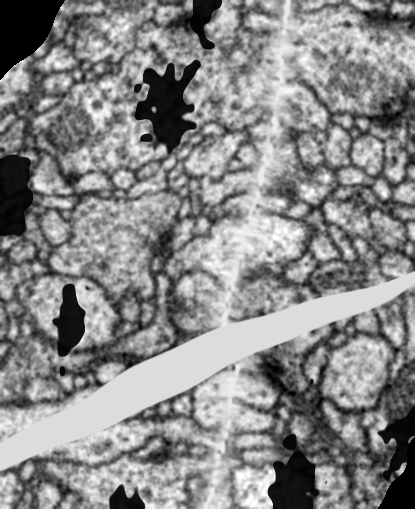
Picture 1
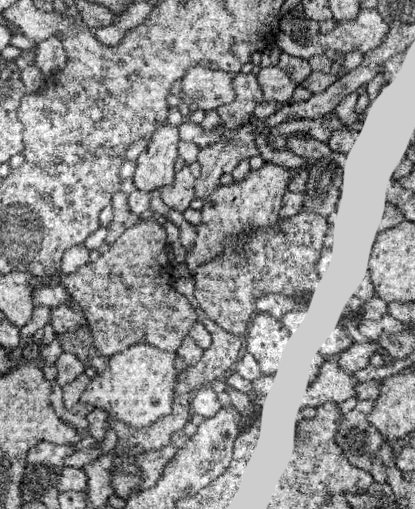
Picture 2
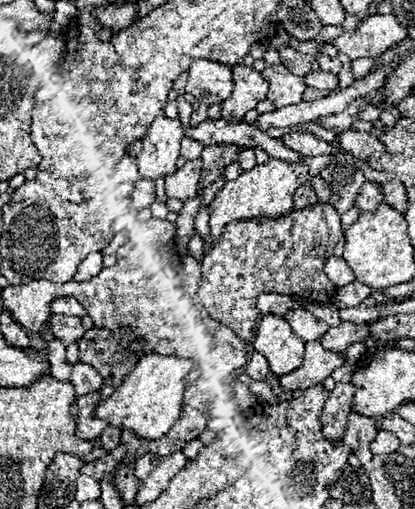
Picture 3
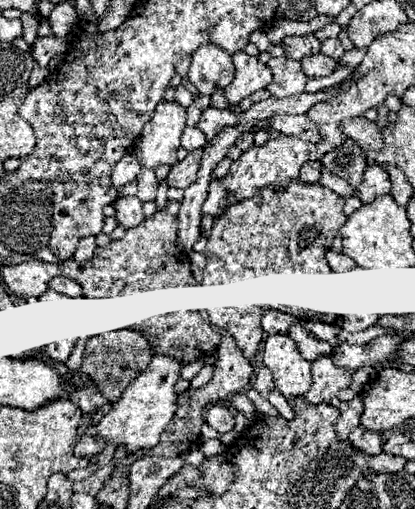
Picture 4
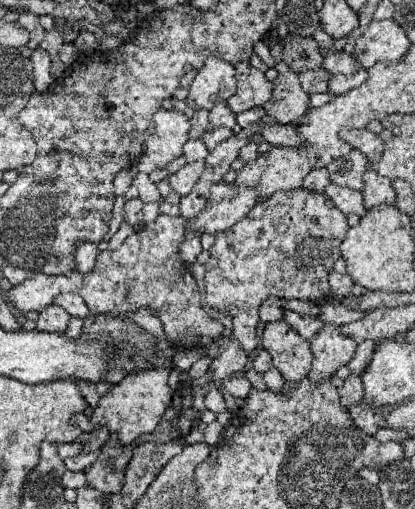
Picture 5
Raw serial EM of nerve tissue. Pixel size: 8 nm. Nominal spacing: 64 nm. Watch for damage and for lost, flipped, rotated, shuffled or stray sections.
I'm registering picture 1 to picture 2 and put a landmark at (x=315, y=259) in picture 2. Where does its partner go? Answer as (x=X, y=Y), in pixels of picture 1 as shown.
(x=306, y=345)

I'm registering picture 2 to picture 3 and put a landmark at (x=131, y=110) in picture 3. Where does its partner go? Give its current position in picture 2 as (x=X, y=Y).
(x=129, y=112)

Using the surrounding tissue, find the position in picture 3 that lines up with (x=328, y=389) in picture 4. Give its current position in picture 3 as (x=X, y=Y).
(x=322, y=366)

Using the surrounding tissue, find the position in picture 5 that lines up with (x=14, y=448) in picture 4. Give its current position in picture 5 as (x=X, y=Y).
(x=10, y=418)

